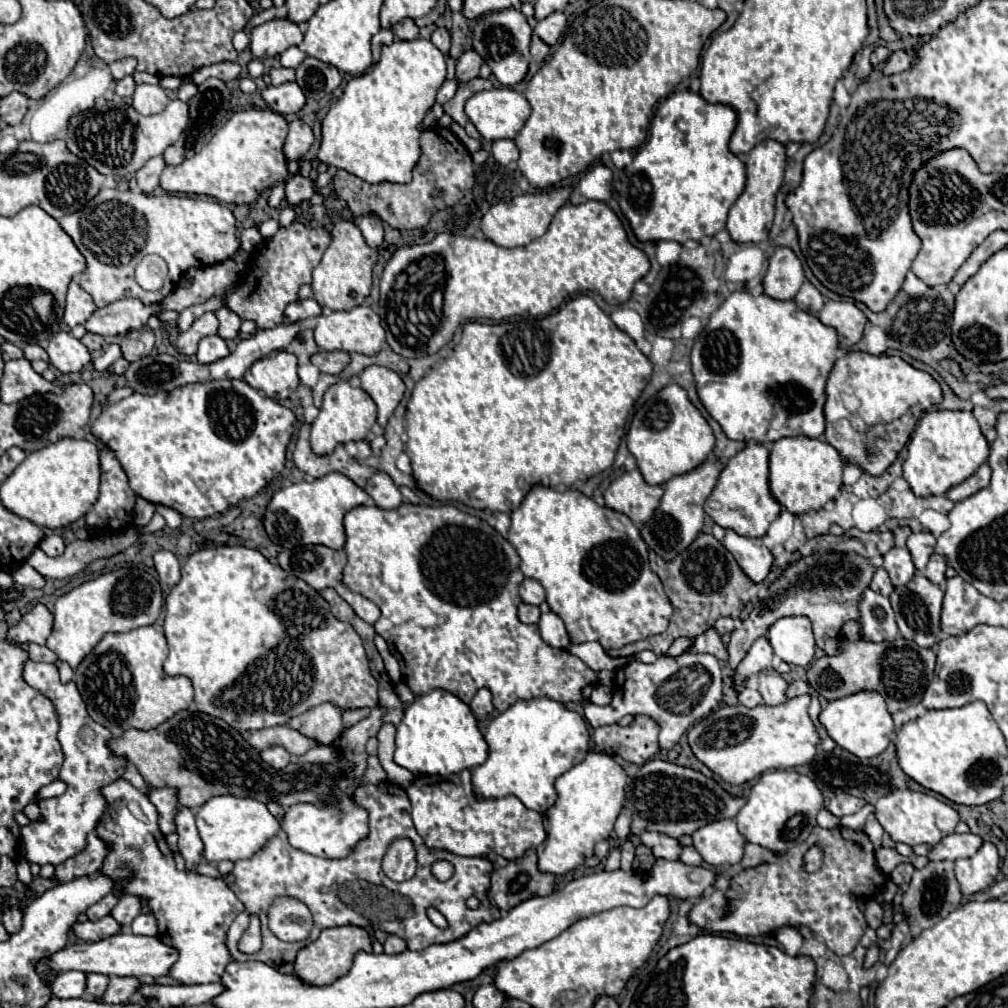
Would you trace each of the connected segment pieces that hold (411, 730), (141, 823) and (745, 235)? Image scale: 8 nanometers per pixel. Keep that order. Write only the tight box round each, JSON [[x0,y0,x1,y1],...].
[[395,690,489,776],[99,778,245,984],[727,140,785,244]]

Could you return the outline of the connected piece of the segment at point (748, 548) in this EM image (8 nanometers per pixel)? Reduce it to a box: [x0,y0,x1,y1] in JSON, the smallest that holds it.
[723,530,773,582]

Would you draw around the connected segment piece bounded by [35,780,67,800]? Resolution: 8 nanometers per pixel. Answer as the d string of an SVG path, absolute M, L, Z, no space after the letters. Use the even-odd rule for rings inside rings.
M55 780L47 786L43 786L43 790L39 790L39 794L35 796L35 800L43 800L43 798L53 798L53 796L61 796L67 790L67 786L61 780Z

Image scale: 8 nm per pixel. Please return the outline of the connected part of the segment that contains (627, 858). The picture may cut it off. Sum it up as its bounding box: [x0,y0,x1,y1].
[621,838,635,870]

